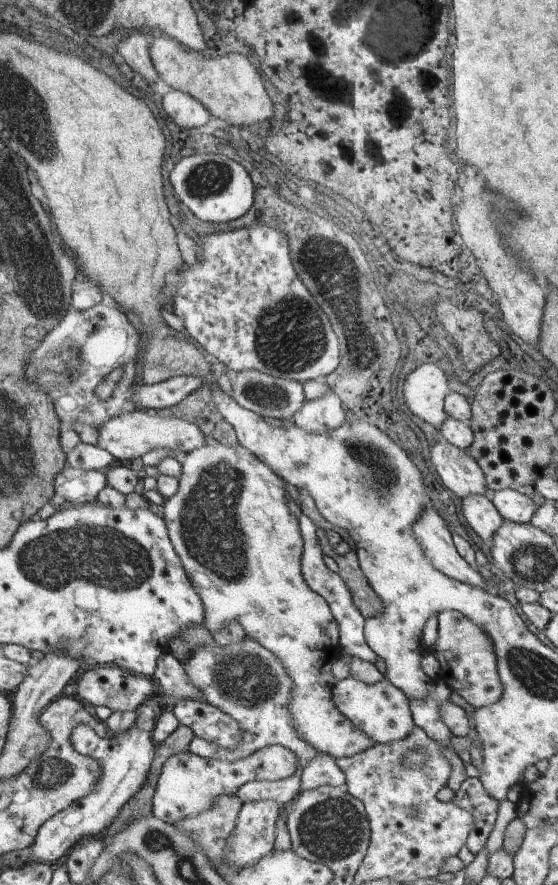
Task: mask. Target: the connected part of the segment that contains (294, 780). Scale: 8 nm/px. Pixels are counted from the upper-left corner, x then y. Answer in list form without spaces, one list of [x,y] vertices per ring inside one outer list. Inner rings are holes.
[[[246,636],[242,642],[230,643],[226,647],[198,646],[196,650],[190,651],[182,666],[190,682],[202,690],[204,701],[220,708],[224,714],[236,720],[242,732],[242,738],[236,750],[224,750],[218,744],[196,736],[189,746],[189,752],[205,759],[229,762],[244,760],[258,750],[272,745],[286,748],[298,758],[298,766],[292,776],[274,781],[248,780],[243,786],[240,786],[236,794],[243,804],[256,800],[274,800],[276,804],[287,807],[298,792],[303,790],[301,773],[306,762],[321,752],[308,746],[304,740],[300,740],[298,732],[292,726],[292,714],[288,712],[288,700],[292,699],[294,683],[288,676],[288,672],[284,670],[284,666],[280,664],[280,658],[276,658],[262,644]]]

